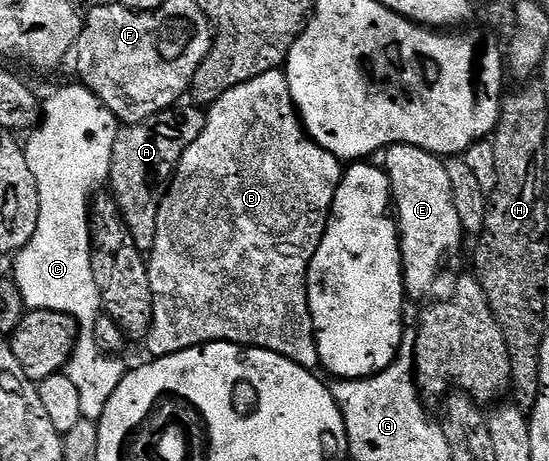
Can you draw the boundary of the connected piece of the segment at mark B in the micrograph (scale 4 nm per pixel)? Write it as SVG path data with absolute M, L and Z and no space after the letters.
M285 70L260 73L260 77L252 77L252 81L236 85L236 89L228 89L228 93L209 104L204 133L200 133L200 137L196 137L196 141L192 141L192 145L184 149L184 157L180 157L170 187L162 198L160 213L156 217L156 245L148 252L152 285L152 325L146 334L144 346L151 351L149 354L153 358L163 359L165 355L202 347L205 343L238 343L242 347L259 347L272 353L280 353L280 357L288 357L288 361L296 361L296 365L301 367L317 368L318 346L314 341L314 322L310 317L306 278L312 257L326 232L343 170L343 164L335 155L328 153L328 149L307 136L302 118L294 108Z

